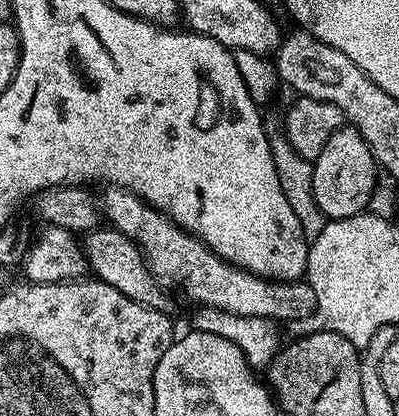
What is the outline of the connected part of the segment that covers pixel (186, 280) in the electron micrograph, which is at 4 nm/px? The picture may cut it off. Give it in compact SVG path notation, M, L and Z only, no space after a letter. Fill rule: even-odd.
M108 185L103 188L102 215L115 230L122 232L126 238L131 239L141 251L144 252L144 260L157 280L169 279L177 283L184 290L184 295L190 302L200 307L213 307L214 309L229 311L232 314L245 315L246 317L260 317L276 321L289 321L292 319L310 317L316 305L314 289L306 281L293 281L291 283L278 283L274 279L263 279L261 275L255 275L249 271L243 271L228 263L222 257L215 255L209 247L198 237L194 237L189 231L183 231L169 215L164 215L157 207L139 199L133 191L127 191L125 187Z

